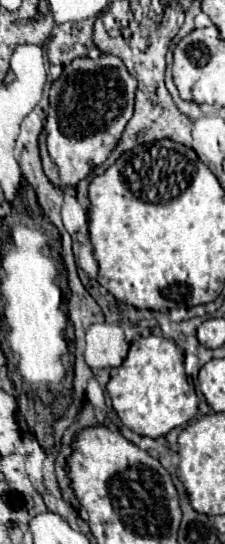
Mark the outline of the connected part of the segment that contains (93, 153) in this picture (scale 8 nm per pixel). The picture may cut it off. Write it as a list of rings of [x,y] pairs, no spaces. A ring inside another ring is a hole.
[[[100,54],[94,60],[76,58],[64,66],[60,78],[50,86],[50,108],[42,138],[52,166],[44,168],[44,172],[54,186],[74,188],[110,156],[124,126],[132,118],[134,92],[136,78],[126,70],[118,56]]]

